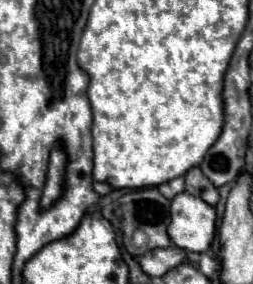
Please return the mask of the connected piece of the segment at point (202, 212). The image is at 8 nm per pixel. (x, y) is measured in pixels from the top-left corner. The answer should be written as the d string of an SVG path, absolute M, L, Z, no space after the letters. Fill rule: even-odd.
M183 192L171 200L171 224L167 234L177 248L205 252L215 236L215 218L213 206Z

